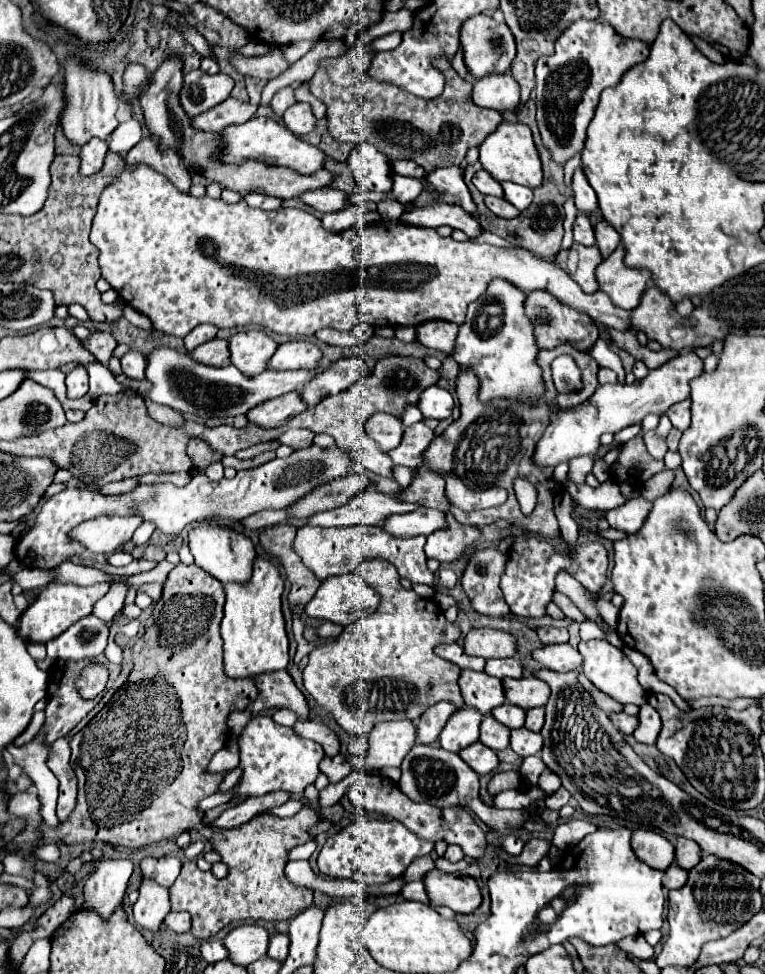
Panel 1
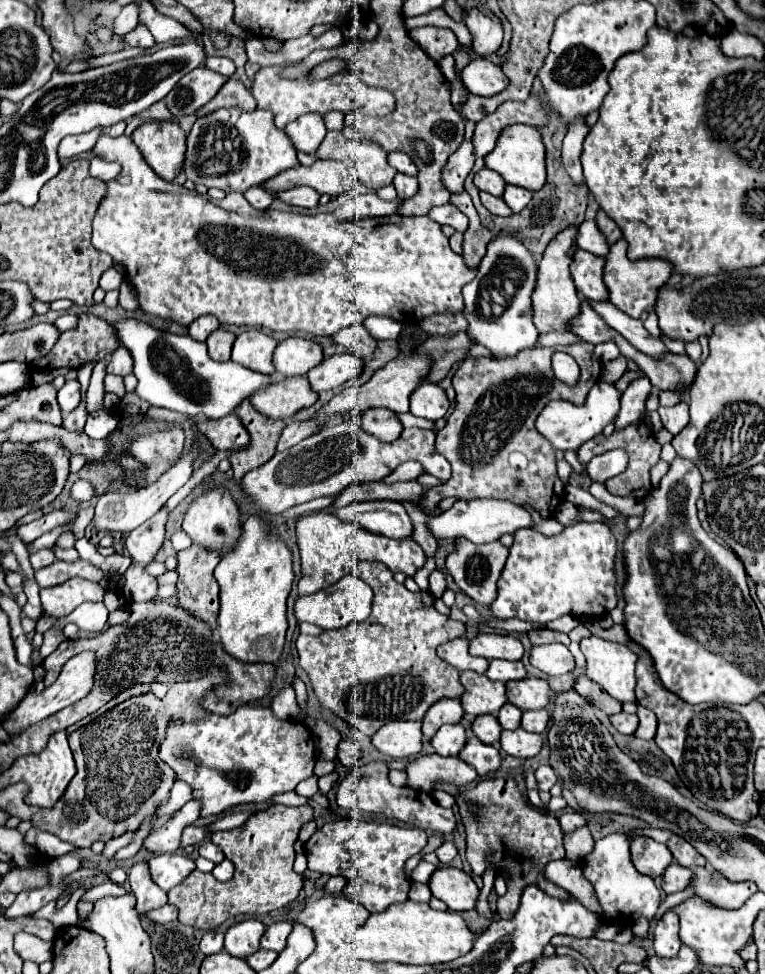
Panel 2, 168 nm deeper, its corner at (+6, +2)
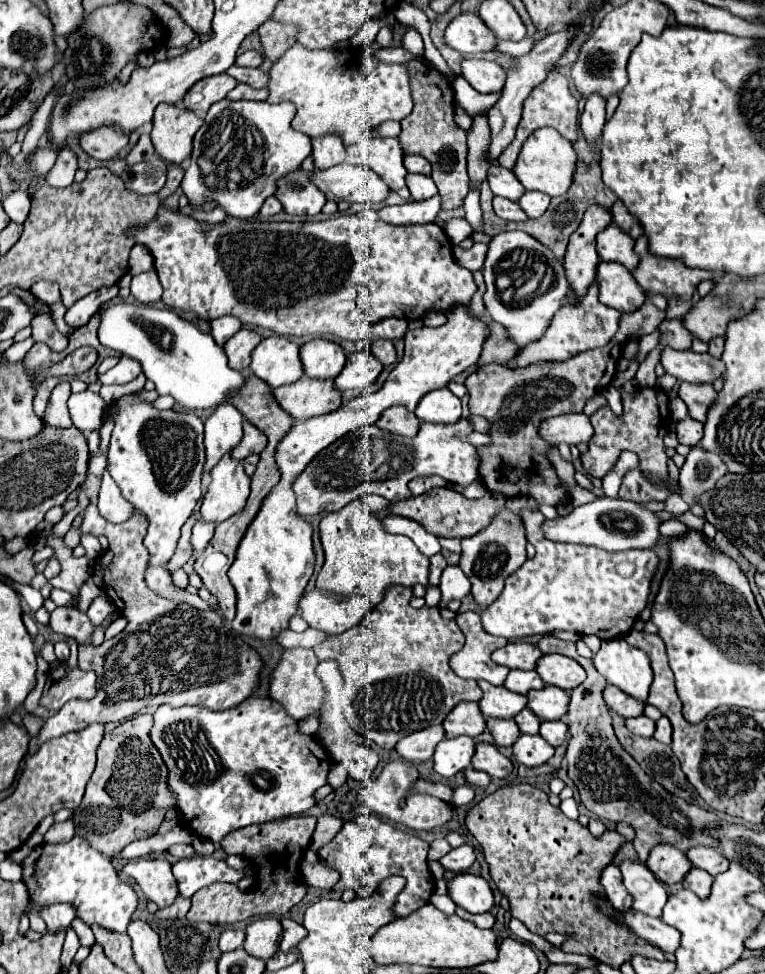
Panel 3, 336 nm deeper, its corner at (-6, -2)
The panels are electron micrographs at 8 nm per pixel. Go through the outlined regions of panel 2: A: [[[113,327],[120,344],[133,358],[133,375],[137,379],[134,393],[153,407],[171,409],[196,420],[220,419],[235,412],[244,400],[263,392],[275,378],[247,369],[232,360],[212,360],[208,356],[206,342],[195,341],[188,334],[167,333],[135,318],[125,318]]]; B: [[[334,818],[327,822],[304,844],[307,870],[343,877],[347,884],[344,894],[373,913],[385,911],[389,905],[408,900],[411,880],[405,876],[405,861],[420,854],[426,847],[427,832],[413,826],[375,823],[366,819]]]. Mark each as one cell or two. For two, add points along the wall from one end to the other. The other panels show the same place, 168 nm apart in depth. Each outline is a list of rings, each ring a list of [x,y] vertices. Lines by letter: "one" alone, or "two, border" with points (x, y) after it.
A: one
B: one

